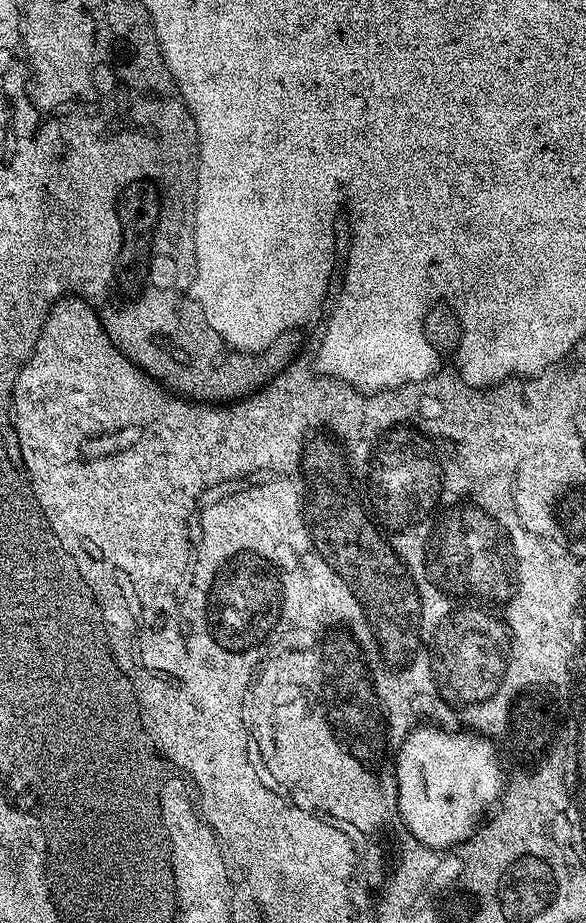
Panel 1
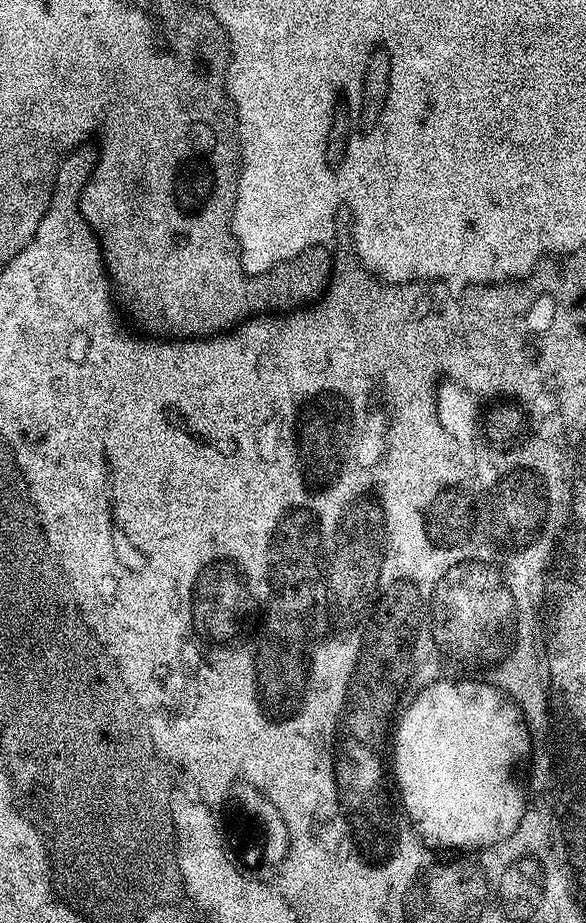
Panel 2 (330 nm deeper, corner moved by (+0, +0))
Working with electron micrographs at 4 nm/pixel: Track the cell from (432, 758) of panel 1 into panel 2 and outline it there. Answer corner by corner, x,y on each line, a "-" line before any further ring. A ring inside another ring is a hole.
436,684
436,685
435,685
435,686
433,686
433,687
432,687
432,688
428,688
428,692
424,692
424,696
420,696
420,700
416,700
416,704
412,704
412,708
408,708
408,716
404,716
404,721
406,721
406,723
407,723
407,724
400,724
400,736
399,736
399,738
398,738
398,739
397,739
397,740
392,740
392,741
391,741
391,744
390,744
390,760
391,760
391,764
390,764
390,768
391,768
391,771
392,771
392,772
393,772
393,773
394,773
394,784
395,784
395,787
396,787
396,788
397,788
397,789
399,789
399,791
400,791
400,788
401,788
401,790
402,790
402,791
404,791
404,796
405,796
405,798
406,798
406,799
408,799
408,801
406,801
406,802
405,802
405,801
403,801
403,804
402,804
402,811
403,811
403,813
404,813
404,815
405,815
405,816
407,816
407,817
408,817
408,822
409,822
409,824
411,824
411,825
412,825
412,827
413,827
413,828
415,828
415,829
417,829
417,830
418,830
418,832
419,832
419,838
420,838
420,840
421,840
421,841
422,841
422,843
424,843
424,846
425,846
425,848
427,848
427,849
429,849
429,850
440,850
440,849
436,849
436,848
464,848
464,849
460,849
460,850
483,850
483,849
486,849
486,848
492,848
492,847
493,847
493,846
495,846
495,844
500,844
500,843
501,843
501,842
503,842
503,840
505,840
505,839
506,839
506,838
507,838
507,836
509,836
509,835
510,835
510,834
514,834
514,830
518,830
518,826
519,826
519,825
520,825
520,819
521,819
521,818
523,818
523,816
524,816
524,814
525,814
525,811
526,811
526,792
525,792
525,789
523,789
523,788
520,788
520,787
519,787
519,786
518,786
518,785
516,785
516,784
512,784
512,764
516,764
516,760
520,760
520,756
524,756
524,752
528,752
528,735
527,735
527,734
525,734
525,732
524,732
524,724
520,724
520,712
516,712
516,708
512,708
512,704
508,704
508,700
504,700
504,699
502,699
502,698
501,698
501,697
500,697
500,695
499,695
499,694
497,694
497,692
492,692
492,688
484,688
484,687
482,687
482,686
470,686
470,685
468,685
468,684
-
416,727
420,727
420,736
421,736
421,740
420,740
420,744
421,744
421,748
420,748
420,752
415,752
415,750
414,750
414,749
412,749
412,748
407,748
407,746
406,746
406,745
407,745
407,744
412,744
412,743
414,743
414,742
415,742
415,740
416,740
416,736
415,736
415,734
414,734
414,733
412,733
412,730
414,730
414,728
416,728

